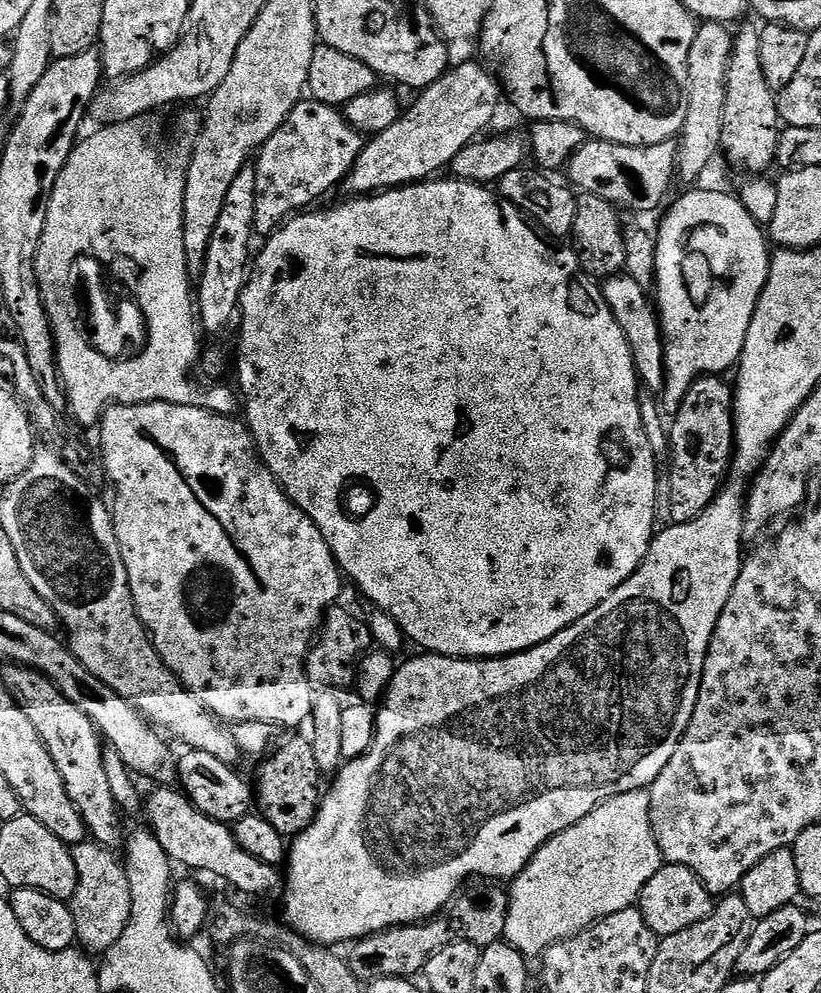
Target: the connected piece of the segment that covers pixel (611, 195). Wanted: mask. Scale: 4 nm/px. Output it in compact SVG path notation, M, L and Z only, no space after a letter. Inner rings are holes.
M592 138L573 153L566 164L566 171L569 178L580 187L581 193L600 196L621 209L652 212L664 199L669 199L672 179L675 181L678 176L677 151L677 145L671 139L639 148Z

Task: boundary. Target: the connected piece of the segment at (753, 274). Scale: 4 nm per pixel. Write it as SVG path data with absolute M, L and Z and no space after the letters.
M688 190L674 200L660 224L660 233L654 236L654 302L664 343L665 378L660 401L661 409L668 414L679 412L687 392L701 378L724 374L739 363L757 300L768 281L771 260L765 229L756 223L743 199L735 200L724 190L716 196L693 196Z

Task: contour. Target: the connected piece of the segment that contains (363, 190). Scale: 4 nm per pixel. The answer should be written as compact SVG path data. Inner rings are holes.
M464 62L451 67L444 76L421 91L421 96L410 108L399 117L397 122L380 134L373 135L360 152L354 167L348 172L342 182L345 195L373 195L388 191L391 188L401 188L408 184L421 183L437 175L443 167L449 167L454 157L463 148L475 141L486 126L490 125L503 97L503 89L499 79L483 64Z

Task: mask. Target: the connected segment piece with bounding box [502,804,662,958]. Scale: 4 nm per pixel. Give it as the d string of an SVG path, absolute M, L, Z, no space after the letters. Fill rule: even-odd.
M622 804L606 808L600 828L596 828L598 814L591 812L590 820L582 822L582 828L575 824L547 840L534 854L532 861L520 871L520 875L511 881L512 890L507 893L505 932L502 935L507 944L524 953L525 957L536 958L559 940L568 940L575 933L584 932L610 914L618 914L639 901L646 882L650 882L650 878L654 878L662 867L662 857L655 838L628 838L628 822L612 822L612 816L620 816L616 814L620 808Z

